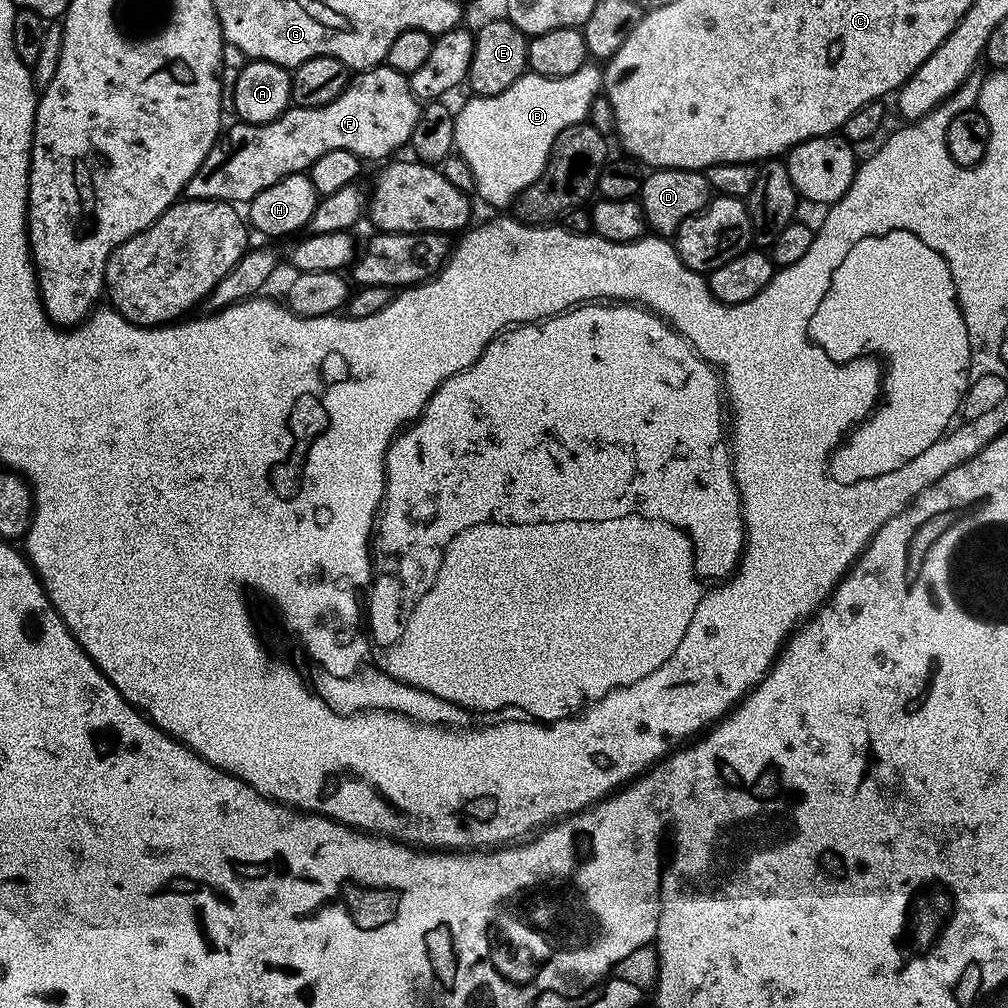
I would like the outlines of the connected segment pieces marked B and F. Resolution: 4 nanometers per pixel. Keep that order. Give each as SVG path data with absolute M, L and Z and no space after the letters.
M586 66L566 78L546 78L535 74L525 74L502 94L493 96L473 95L461 106L456 118L456 148L461 153L470 154L474 178L476 179L477 197L481 196L488 204L511 205L520 193L544 172L548 164L548 155L562 130L575 124L585 123L588 111L596 96L602 92L602 72L599 67Z
M381 66L357 71L346 90L326 106L292 106L274 122L265 124L233 123L229 127L233 128L229 132L227 129L206 154L206 162L198 166L194 178L184 187L184 196L189 200L247 202L266 186L311 168L329 150L350 150L364 162L395 157L399 153L396 151L411 141L421 107L408 85L408 77L398 70Z

